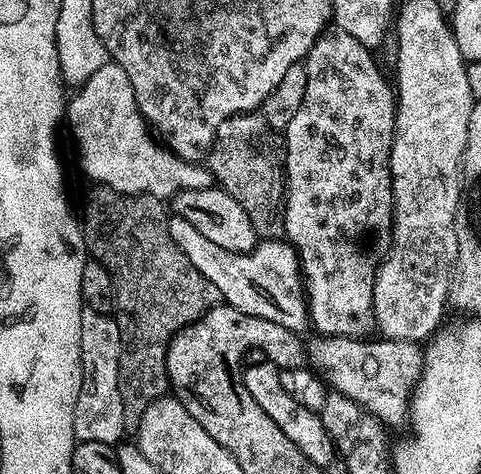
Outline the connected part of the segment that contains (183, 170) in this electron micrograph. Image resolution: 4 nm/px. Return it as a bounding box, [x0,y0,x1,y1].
[65,62,213,198]

